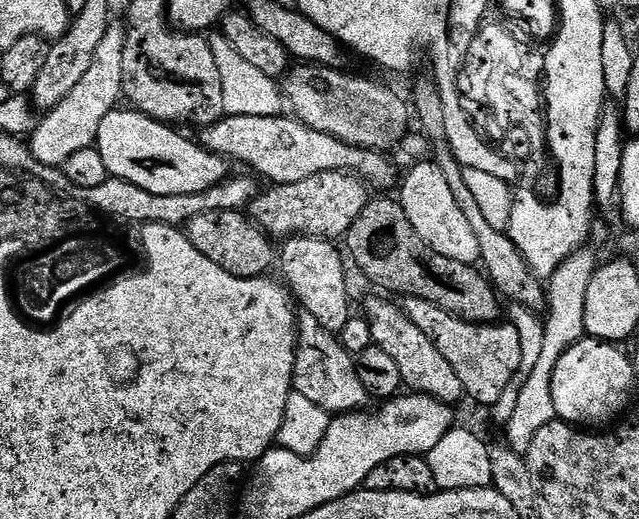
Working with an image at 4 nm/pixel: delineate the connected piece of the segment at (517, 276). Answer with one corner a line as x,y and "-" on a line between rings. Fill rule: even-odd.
427,81
427,83
415,85
412,111
416,116
417,126
419,123
423,133
434,142
433,162
437,163
439,169
444,173
444,178
448,180
448,185
452,189
452,197
456,197
456,205
460,205
460,213
464,213
468,225
472,225
472,229
476,233
476,245
480,245
478,258
484,268
486,278
494,284
494,290
503,300
509,301
511,299
511,304
522,304
532,312
545,312
548,307
548,291
543,280
534,274
534,270
530,268
528,261
520,253
520,249
516,249
516,245
510,240
509,234
500,229
492,229
492,225
488,225
472,189
468,189
468,184
464,182
463,166
454,156
452,145
448,141
448,133
446,132
448,120
444,114
444,101
440,97
437,83

